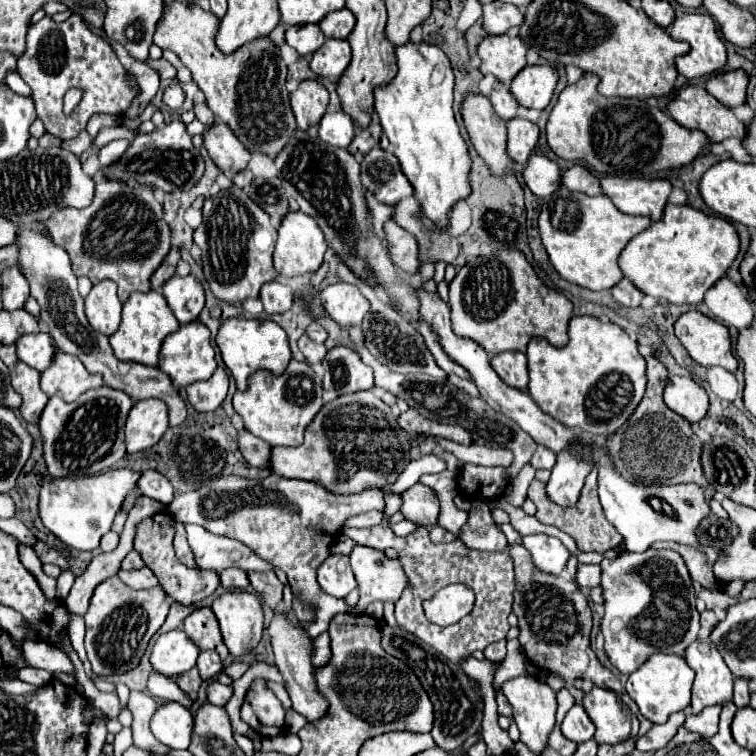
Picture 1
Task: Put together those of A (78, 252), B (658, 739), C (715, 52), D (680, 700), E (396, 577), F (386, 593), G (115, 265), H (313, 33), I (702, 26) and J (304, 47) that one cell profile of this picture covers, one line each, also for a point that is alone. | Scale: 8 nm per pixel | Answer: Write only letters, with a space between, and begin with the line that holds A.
A G
B
C I
D
E F
H J

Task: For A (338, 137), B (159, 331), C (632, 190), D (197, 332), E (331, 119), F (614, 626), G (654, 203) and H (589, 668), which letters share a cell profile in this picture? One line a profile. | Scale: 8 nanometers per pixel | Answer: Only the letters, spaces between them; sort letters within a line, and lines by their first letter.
A E
B
C G
D
F
H

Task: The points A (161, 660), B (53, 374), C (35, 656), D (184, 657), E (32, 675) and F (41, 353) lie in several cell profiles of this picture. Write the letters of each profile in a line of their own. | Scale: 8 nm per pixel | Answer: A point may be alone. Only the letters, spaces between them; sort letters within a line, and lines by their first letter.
A D
B
C
E
F

